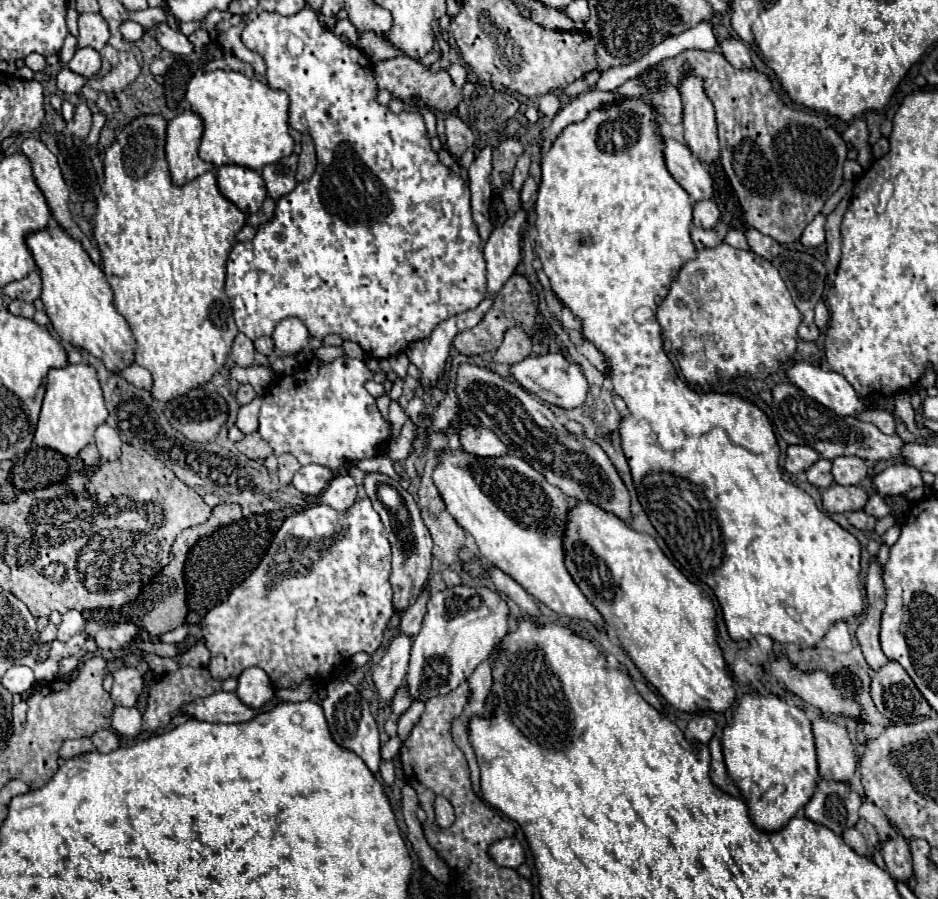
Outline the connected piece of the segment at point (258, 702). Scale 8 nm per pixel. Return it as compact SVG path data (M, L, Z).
M246 668L238 676L238 698L250 708L262 708L274 698L276 688L272 686L268 674L260 668Z

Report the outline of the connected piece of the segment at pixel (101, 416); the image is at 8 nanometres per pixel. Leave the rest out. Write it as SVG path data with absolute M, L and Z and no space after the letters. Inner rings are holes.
M68 364L64 368L52 368L46 382L46 396L34 440L38 446L76 456L84 446L94 442L94 430L108 418L96 370L88 364Z

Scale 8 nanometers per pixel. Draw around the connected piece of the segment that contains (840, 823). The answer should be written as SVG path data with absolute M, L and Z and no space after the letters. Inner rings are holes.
M818 780L816 792L804 806L804 812L812 822L826 826L840 836L842 830L856 826L860 804L858 792L846 782Z

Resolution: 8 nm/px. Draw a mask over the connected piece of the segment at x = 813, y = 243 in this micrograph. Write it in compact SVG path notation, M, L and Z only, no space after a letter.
M818 214L806 226L806 230L802 232L802 238L800 238L800 242L802 242L804 248L816 248L816 246L820 246L824 242L824 222L826 222L826 216Z

